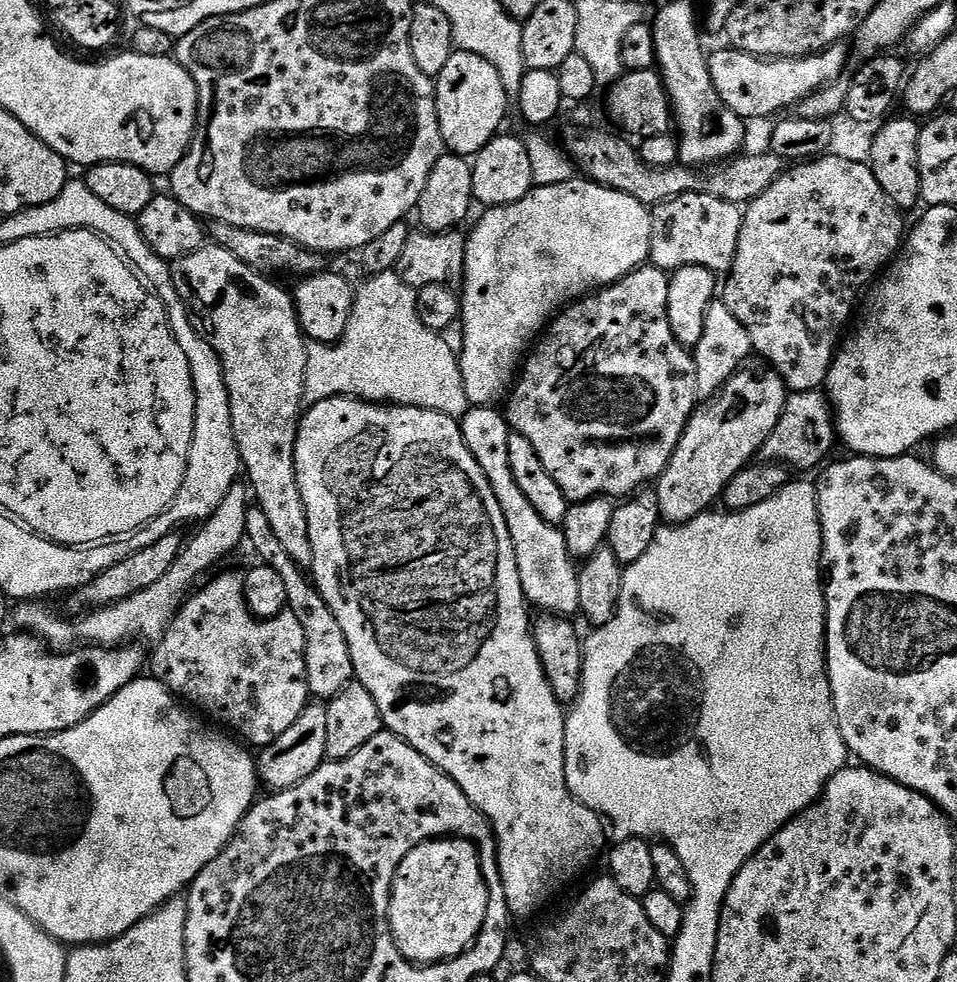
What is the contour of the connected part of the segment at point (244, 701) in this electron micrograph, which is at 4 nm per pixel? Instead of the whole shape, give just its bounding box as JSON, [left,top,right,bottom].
[150,571,310,750]

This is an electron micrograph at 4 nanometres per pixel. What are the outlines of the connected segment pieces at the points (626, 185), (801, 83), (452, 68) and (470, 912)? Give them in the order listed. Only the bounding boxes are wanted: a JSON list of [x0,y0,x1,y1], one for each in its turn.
[[558,128,786,206],[708,43,848,122],[435,51,509,158],[388,838,487,966]]

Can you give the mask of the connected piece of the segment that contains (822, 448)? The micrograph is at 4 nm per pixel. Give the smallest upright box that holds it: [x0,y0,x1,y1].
[758,390,837,474]

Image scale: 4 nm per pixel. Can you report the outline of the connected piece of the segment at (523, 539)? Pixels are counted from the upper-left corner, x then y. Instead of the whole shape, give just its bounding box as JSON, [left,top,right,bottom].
[460,406,580,617]

